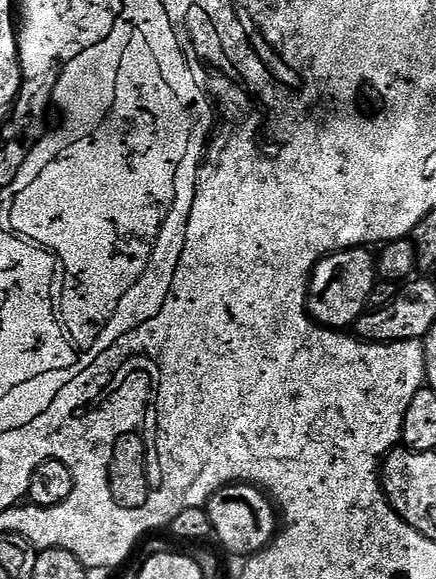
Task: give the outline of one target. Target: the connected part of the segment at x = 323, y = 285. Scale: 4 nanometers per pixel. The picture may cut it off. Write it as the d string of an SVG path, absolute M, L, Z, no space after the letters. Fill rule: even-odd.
M365 248L342 250L318 262L307 299L307 310L313 315L314 322L330 328L349 328L366 313L379 281L378 259L369 254L372 253Z

